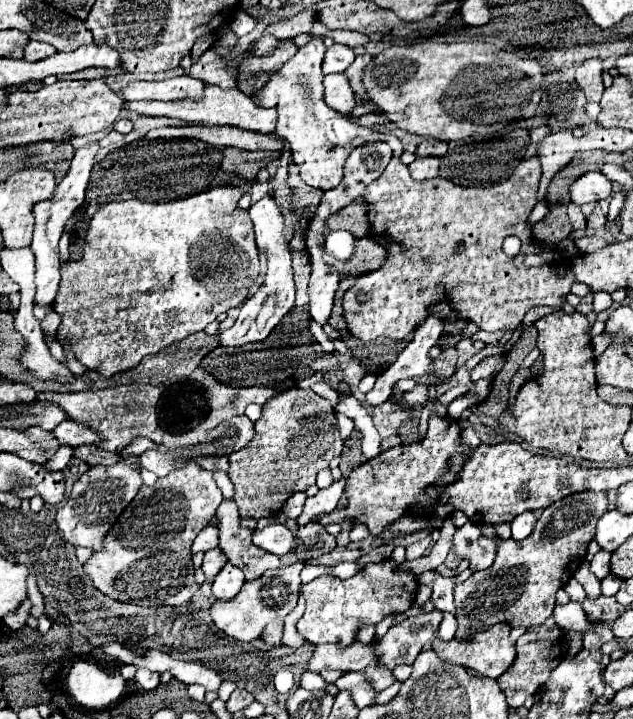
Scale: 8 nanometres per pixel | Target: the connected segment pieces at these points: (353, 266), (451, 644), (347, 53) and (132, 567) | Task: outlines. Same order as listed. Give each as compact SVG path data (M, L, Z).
M323 237L319 247L323 251L323 261L327 265L335 265L339 275L341 275L341 279L345 279L349 275L357 275L357 273L361 275L367 269L377 269L379 259L385 259L385 251L381 247L377 247L371 237L363 237L363 241L357 241L355 251L347 261L339 261L339 259L335 259L333 255L329 255L325 251L325 237Z
M497 623L497 625L489 627L487 631L473 631L469 635L469 639L465 639L465 641L457 639L457 637L453 637L451 641L443 641L441 637L435 637L433 639L433 651L445 663L463 665L463 667L473 669L481 677L497 679L515 661L515 643L509 641L509 633L511 633L511 625L509 623Z
M333 45L325 51L325 59L323 59L323 73L343 73L355 59L355 53L351 47L347 45Z
M187 463L183 469L171 471L167 477L155 483L155 491L153 487L139 489L137 497L131 501L131 507L123 511L123 515L107 535L105 549L95 551L93 557L87 561L85 573L93 581L95 589L123 603L145 601L147 605L173 605L173 607L185 605L199 589L199 585L195 583L195 569L191 563L193 539L207 525L209 517L215 515L221 501L223 501L223 495L213 479L213 473L205 471L197 463Z

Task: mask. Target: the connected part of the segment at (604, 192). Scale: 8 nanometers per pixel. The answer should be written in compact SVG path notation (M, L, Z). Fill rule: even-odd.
M599 171L585 173L571 185L571 201L575 205L585 205L593 201L601 201L605 197L611 197L613 183Z

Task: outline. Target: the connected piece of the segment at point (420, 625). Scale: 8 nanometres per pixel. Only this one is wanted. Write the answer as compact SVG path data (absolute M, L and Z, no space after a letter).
M431 611L417 617L409 617L399 625L393 625L377 643L379 661L387 669L395 669L401 663L413 663L439 629L443 611Z

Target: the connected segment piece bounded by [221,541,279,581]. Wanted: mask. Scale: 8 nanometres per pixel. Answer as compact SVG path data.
M221 541L221 549L227 553L227 559L245 573L247 581L255 581L267 569L279 567L277 555L255 547L251 541Z

